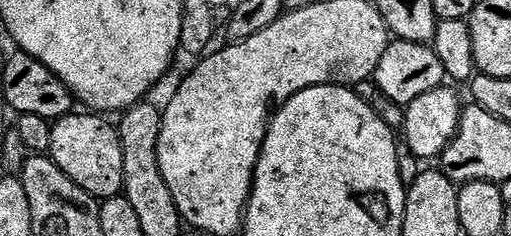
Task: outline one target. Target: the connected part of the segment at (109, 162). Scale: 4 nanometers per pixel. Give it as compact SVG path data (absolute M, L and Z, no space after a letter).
M74 111L52 122L51 147L48 157L83 191L92 197L104 199L122 196L123 183L123 147L121 135L116 124L108 125L104 116L92 111Z

